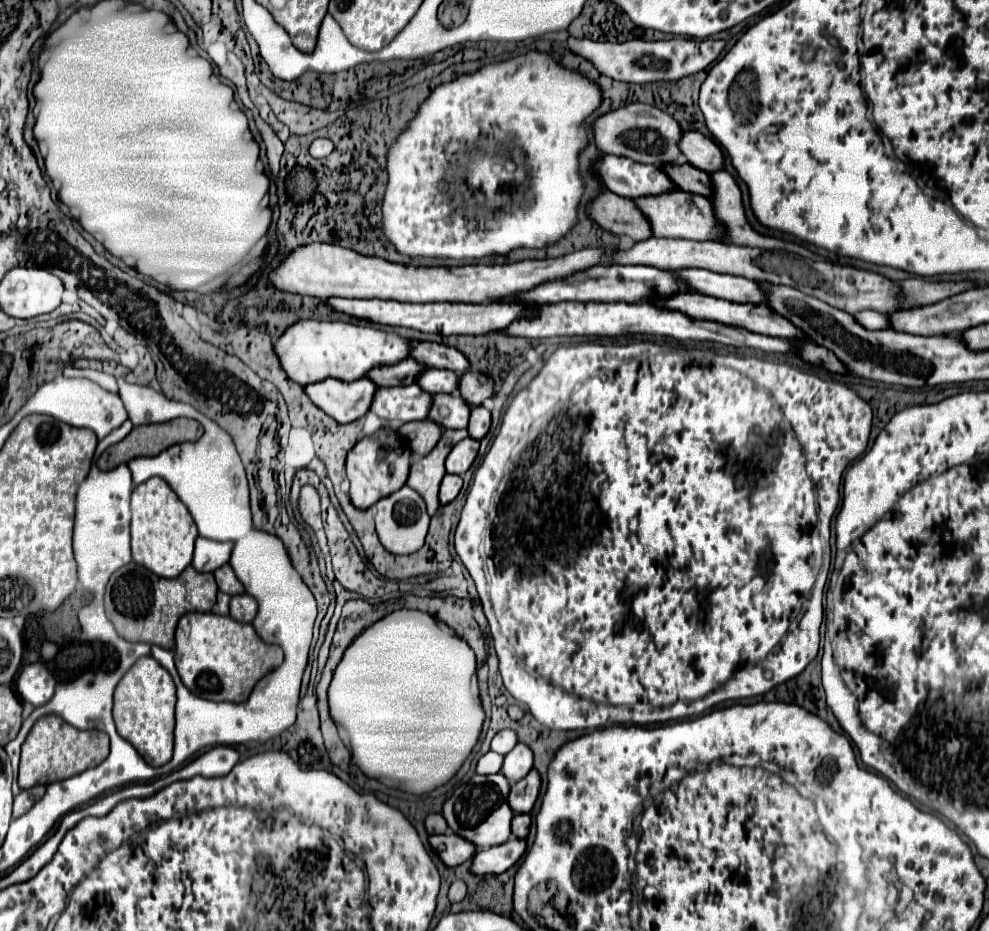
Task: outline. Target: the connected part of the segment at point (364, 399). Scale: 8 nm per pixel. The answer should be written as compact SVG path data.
M366 376L352 382L328 378L308 384L304 392L314 406L324 410L334 420L346 424L362 418L368 412L368 404L372 402L372 392L376 392L376 386Z

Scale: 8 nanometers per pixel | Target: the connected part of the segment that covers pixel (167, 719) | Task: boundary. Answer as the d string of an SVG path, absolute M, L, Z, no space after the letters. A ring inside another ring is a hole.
M152 656L138 658L136 664L124 674L124 678L118 682L114 690L114 722L118 734L128 740L138 754L150 764L150 766L164 766L172 758L172 746L174 746L174 704L176 704L176 688L172 682L172 676L152 660Z

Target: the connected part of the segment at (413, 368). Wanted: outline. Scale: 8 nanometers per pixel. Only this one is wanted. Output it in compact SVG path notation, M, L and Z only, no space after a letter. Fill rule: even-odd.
M412 358L400 360L398 364L384 364L372 368L366 376L376 384L376 386L404 386L404 384L414 384L414 378L418 372L422 372L424 366L418 364Z

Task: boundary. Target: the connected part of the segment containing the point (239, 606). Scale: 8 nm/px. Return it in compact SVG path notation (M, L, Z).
M238 594L230 600L230 616L236 622L252 622L256 616L256 600L250 594Z

